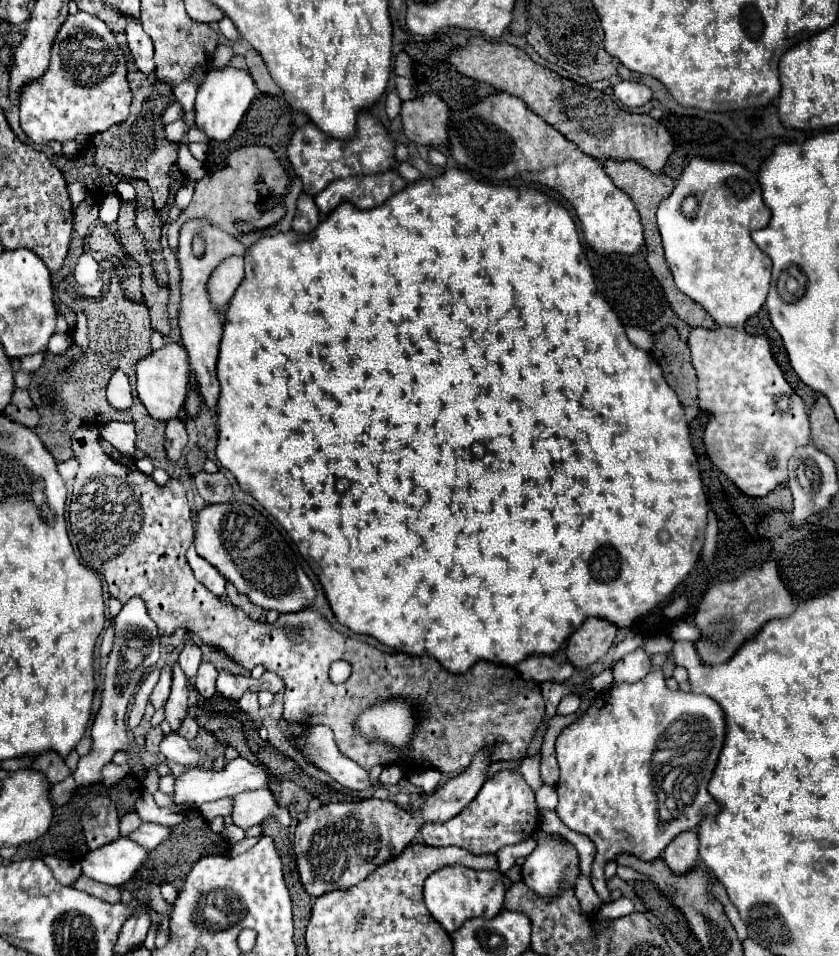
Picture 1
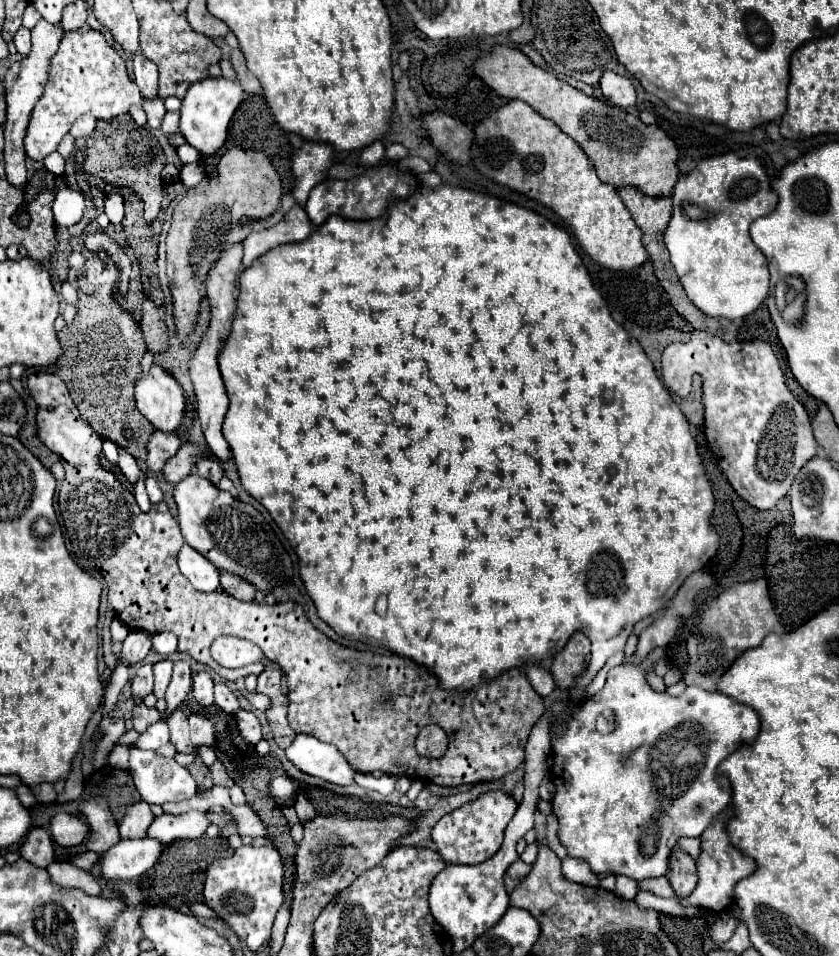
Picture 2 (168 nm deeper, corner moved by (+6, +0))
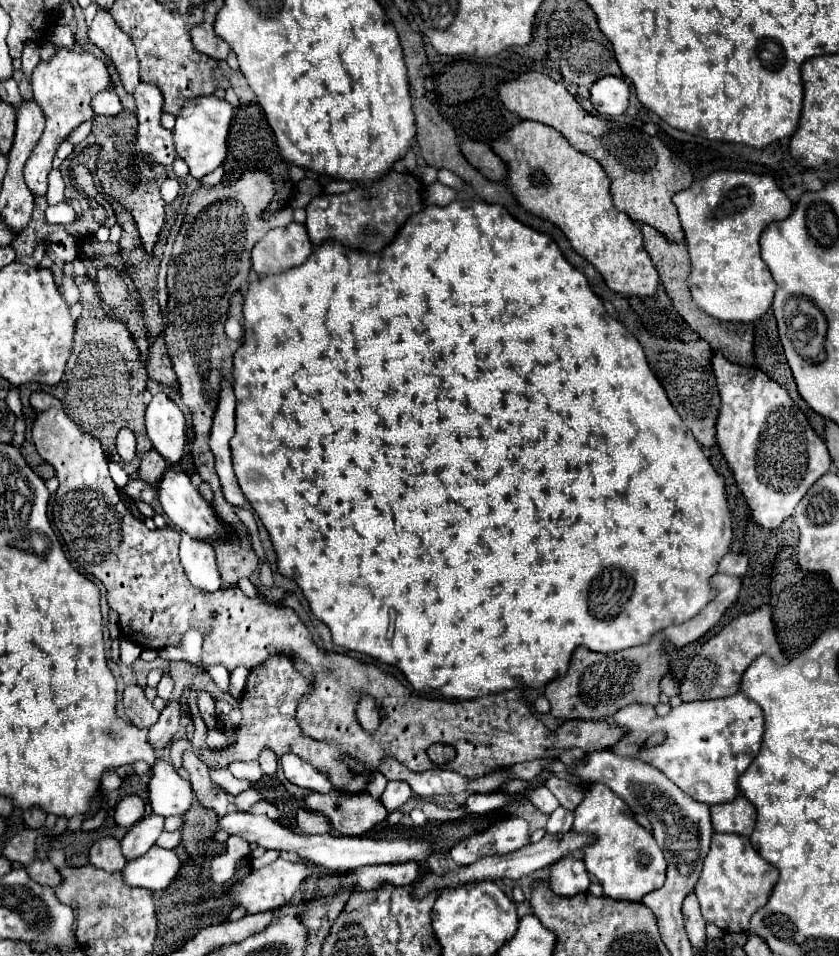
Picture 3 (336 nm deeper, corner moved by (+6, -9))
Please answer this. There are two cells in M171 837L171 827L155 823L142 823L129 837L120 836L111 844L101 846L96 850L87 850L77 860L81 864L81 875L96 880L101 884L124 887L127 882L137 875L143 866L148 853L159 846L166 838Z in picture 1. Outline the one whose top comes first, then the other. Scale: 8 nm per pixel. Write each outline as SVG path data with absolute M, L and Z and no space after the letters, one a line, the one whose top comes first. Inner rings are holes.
M142 823L129 837L139 846L143 846L145 850L151 851L166 838L171 837L171 827L155 823Z
M120 836L111 844L85 851L77 860L81 864L81 875L122 888L137 875L148 853L149 850L130 837Z

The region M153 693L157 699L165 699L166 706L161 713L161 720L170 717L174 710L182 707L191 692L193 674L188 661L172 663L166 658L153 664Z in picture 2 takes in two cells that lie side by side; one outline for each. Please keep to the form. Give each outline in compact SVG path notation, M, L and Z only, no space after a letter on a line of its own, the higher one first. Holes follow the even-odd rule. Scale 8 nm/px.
M161 658L160 662L153 664L153 674L155 676L153 693L157 699L165 699L166 689L173 674L173 663L166 658Z
M179 660L173 663L173 674L165 693L165 710L161 713L161 720L170 717L174 710L182 707L191 692L193 674L188 661Z

